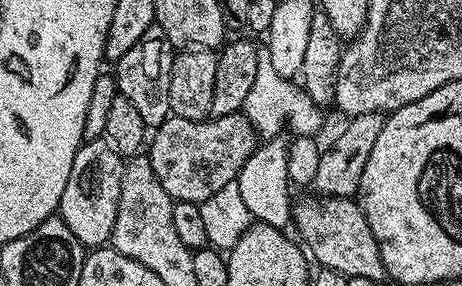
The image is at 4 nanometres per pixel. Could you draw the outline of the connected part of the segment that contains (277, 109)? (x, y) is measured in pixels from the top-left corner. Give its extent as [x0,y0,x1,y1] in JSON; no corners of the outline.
[242,45,323,140]

